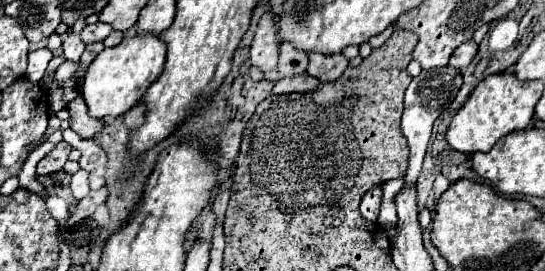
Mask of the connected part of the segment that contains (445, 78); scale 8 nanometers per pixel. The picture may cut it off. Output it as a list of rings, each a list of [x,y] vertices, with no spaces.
[[[443,66],[443,68],[433,68],[433,70],[423,70],[419,76],[415,76],[405,92],[405,110],[401,118],[401,130],[409,142],[411,156],[409,156],[409,168],[405,174],[405,186],[413,186],[417,182],[417,176],[423,166],[423,156],[427,150],[427,142],[431,138],[433,122],[439,118],[441,112],[449,108],[449,104],[455,100],[459,88],[463,86],[463,78],[457,68],[453,66]]]

